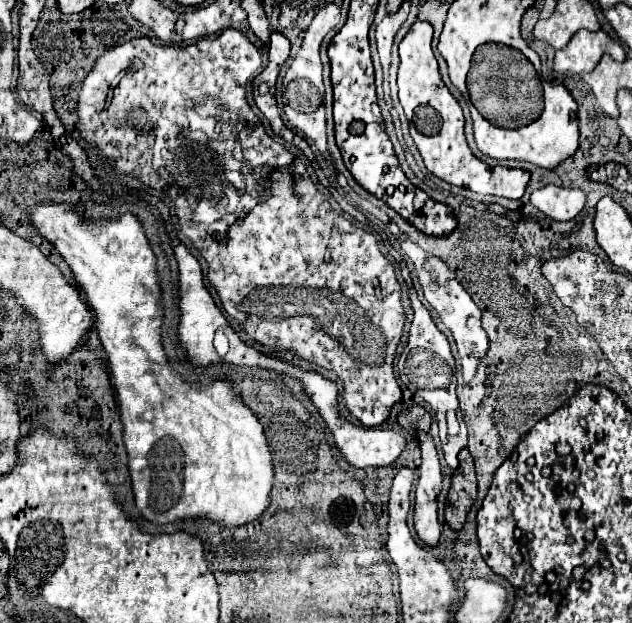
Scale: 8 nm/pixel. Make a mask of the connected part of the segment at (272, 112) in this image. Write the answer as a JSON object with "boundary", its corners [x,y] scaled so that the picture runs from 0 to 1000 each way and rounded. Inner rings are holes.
{"boundary":[[[411,154],[411,157],[402,157],[405,161],[405,170],[415,177],[415,183],[424,189],[430,209],[446,218],[453,228],[465,228],[468,225],[468,215],[449,202],[443,183],[440,183],[440,173],[437,173],[437,157],[434,154]]]}

